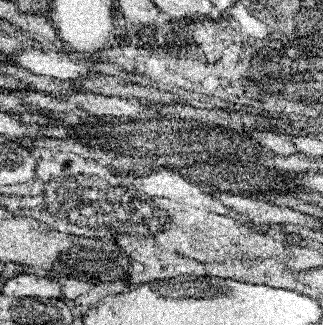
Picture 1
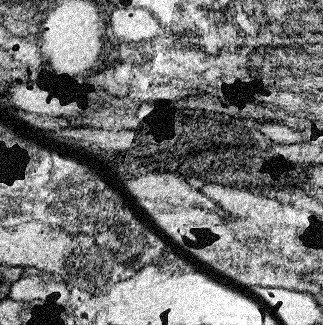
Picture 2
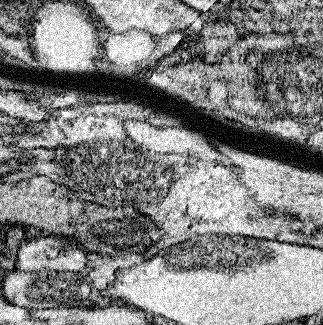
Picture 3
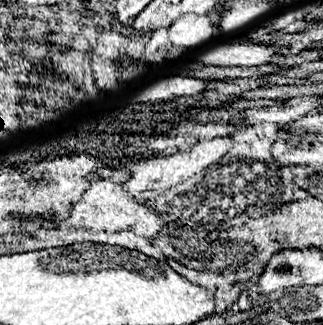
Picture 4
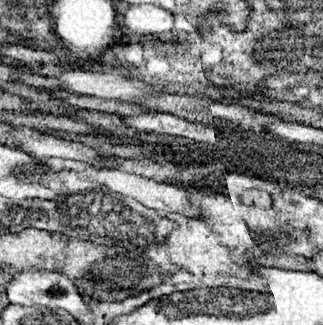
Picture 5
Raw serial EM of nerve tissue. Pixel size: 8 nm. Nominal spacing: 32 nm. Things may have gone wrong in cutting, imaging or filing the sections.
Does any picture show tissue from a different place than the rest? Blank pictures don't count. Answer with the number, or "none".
none

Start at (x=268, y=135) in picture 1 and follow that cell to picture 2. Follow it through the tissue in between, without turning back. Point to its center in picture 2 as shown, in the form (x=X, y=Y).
(x=279, y=133)

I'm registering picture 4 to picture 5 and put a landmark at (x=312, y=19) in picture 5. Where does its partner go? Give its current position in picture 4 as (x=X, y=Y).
(x=23, y=54)

